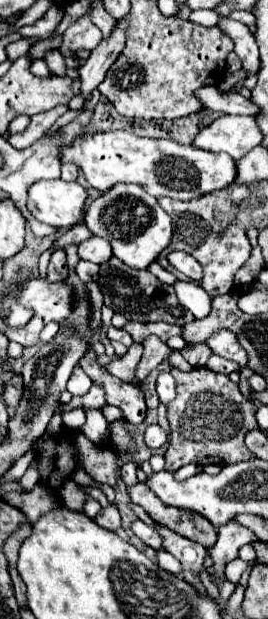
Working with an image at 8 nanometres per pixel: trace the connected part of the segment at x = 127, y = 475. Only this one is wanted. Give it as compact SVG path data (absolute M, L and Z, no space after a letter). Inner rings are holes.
M128 462L121 467L121 478L126 486L132 486L138 482L137 466L133 462Z

